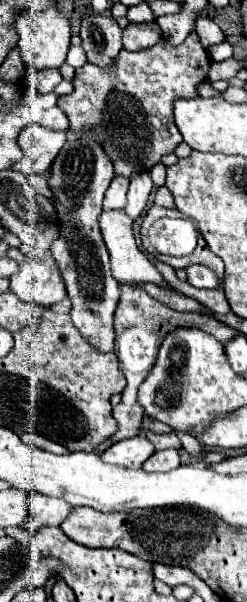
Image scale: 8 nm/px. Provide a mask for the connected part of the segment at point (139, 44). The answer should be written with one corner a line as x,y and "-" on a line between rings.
155,21
153,23
139,23
139,25
129,23
123,29
123,47
127,51
147,49
147,47
153,47
161,37
163,37
161,29

